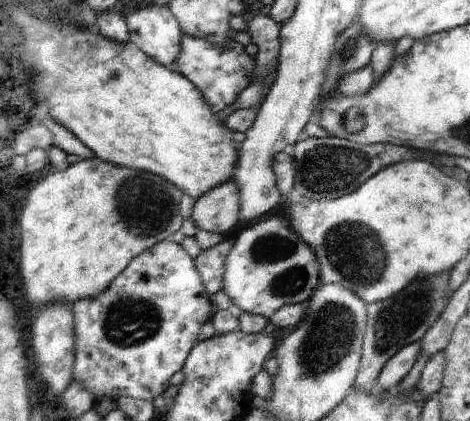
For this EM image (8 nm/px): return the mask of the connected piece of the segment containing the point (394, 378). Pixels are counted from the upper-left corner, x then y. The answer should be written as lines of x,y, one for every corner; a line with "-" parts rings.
421,340
402,347
381,368
379,375
376,377
376,383
385,391
389,387
400,384
411,371
420,354

